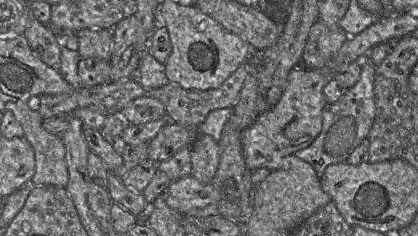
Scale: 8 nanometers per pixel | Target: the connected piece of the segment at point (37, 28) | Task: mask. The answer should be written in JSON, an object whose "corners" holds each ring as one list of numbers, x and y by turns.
{"corners":[[32,17,23,35,32,50,45,64,60,71,61,42,48,25,44,25]]}

